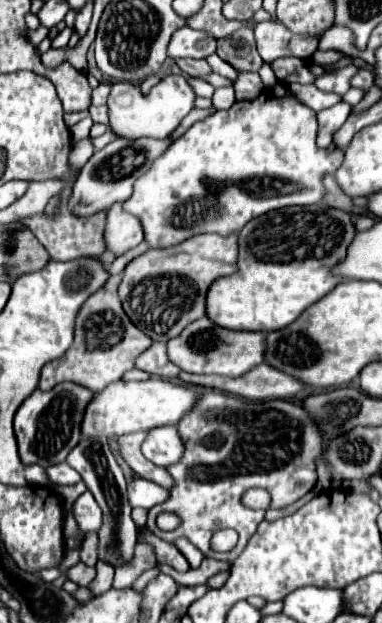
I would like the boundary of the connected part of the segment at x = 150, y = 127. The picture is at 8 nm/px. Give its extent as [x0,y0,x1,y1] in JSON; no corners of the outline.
[107,75,195,139]

